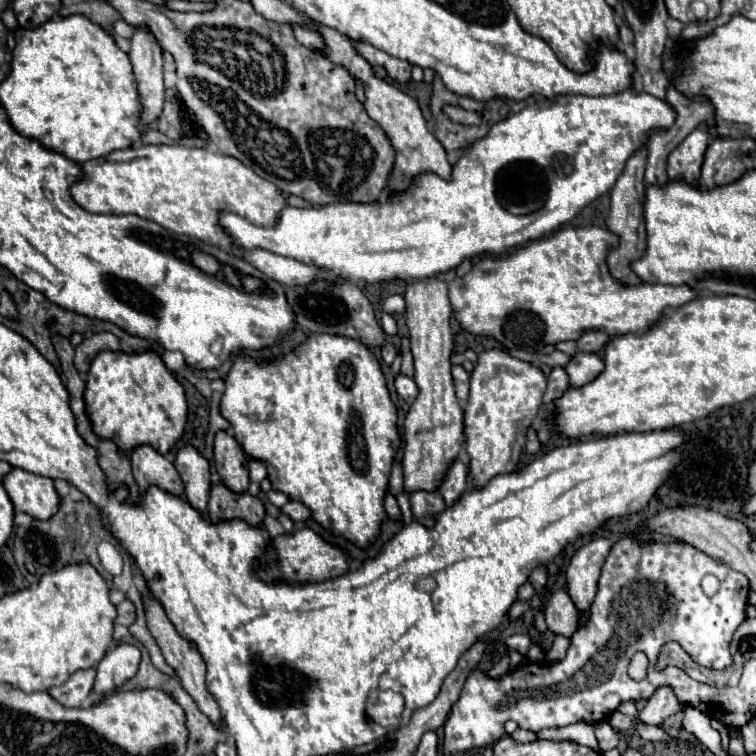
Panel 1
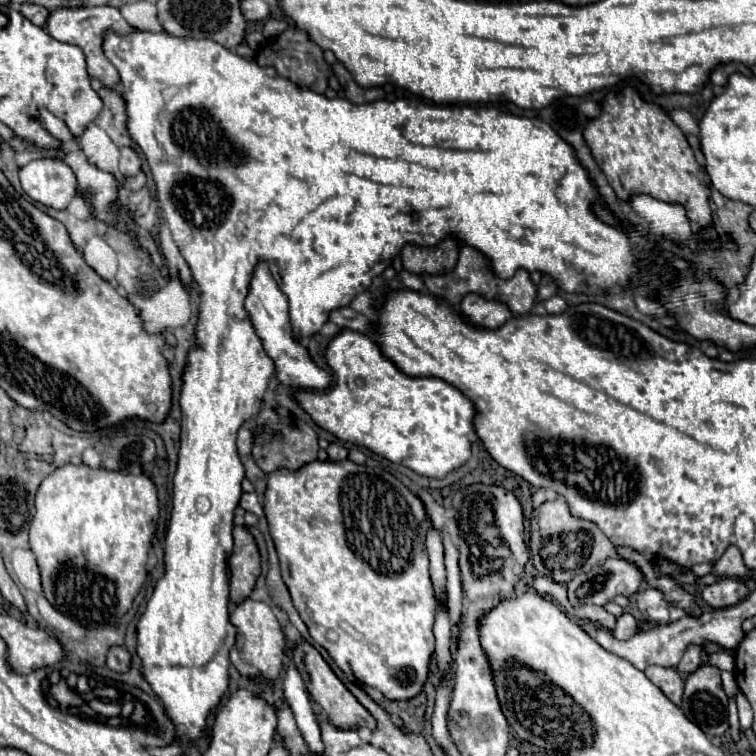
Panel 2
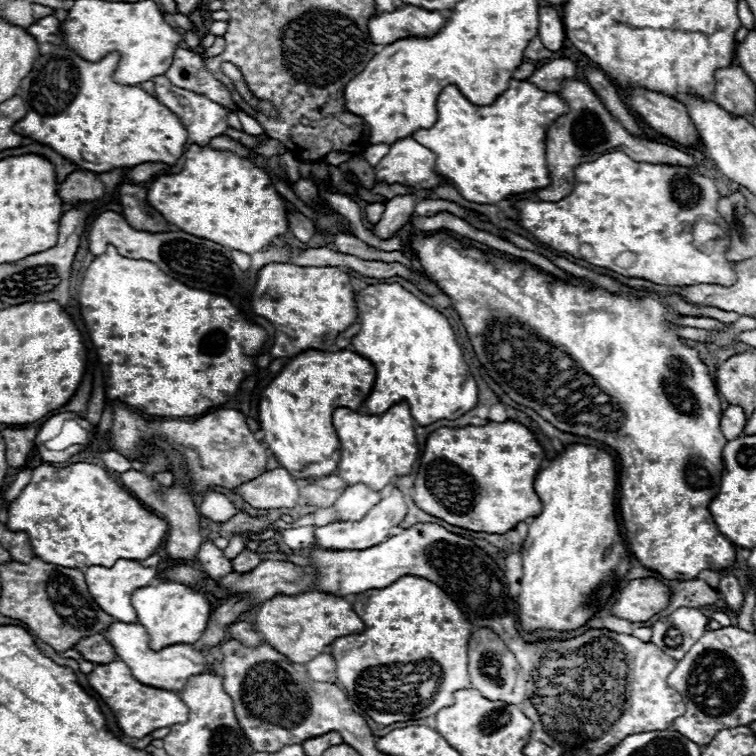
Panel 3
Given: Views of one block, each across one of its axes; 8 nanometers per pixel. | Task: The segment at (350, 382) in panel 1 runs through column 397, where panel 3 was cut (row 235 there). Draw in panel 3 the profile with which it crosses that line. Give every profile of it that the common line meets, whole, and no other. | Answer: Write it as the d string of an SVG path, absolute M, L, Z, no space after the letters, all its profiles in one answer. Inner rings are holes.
M440 230L430 236L412 236L410 252L414 258L418 258L424 276L430 282L434 282L452 300L452 308L458 312L462 326L468 332L470 344L476 352L476 358L480 360L480 364L484 366L488 376L494 382L498 382L498 386L516 404L522 404L522 406L534 410L538 416L542 416L546 422L550 422L554 428L558 428L562 432L598 440L600 444L612 448L618 454L618 460L620 460L618 488L621 495L618 499L618 510L622 522L624 522L624 528L626 528L626 542L628 542L630 550L634 552L634 556L642 562L644 568L660 572L664 578L692 580L702 570L728 570L734 564L736 550L734 550L732 542L720 534L720 530L708 510L710 500L720 490L720 478L722 478L722 468L724 468L722 448L728 442L720 432L720 414L722 414L720 398L718 398L716 384L708 374L708 368L698 358L698 352L692 350L690 346L686 346L682 342L682 338L676 334L676 328L680 328L676 324L676 318L680 318L680 312L676 308L666 306L664 302L660 302L658 298L652 298L652 296L636 298L632 292L630 294L628 292L612 294L598 284L592 284L592 288L588 288L588 280L584 280L582 284L560 280L560 278L532 266L526 260L510 260L508 256L504 256L500 252L484 252L476 246L468 246L462 240L456 240L454 236L450 236L448 230Z

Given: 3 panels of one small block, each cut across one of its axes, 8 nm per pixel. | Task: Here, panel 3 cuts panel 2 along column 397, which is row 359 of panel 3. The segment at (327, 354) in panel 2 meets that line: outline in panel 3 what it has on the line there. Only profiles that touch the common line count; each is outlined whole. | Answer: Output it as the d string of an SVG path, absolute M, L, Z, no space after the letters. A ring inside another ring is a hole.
M372 284L356 292L356 308L360 312L360 332L352 336L352 348L356 354L372 362L376 380L370 396L366 398L368 414L384 414L398 402L408 402L412 418L418 426L428 426L438 420L454 420L472 410L478 404L478 386L462 358L462 350L456 344L456 336L446 316L430 308L400 284Z

